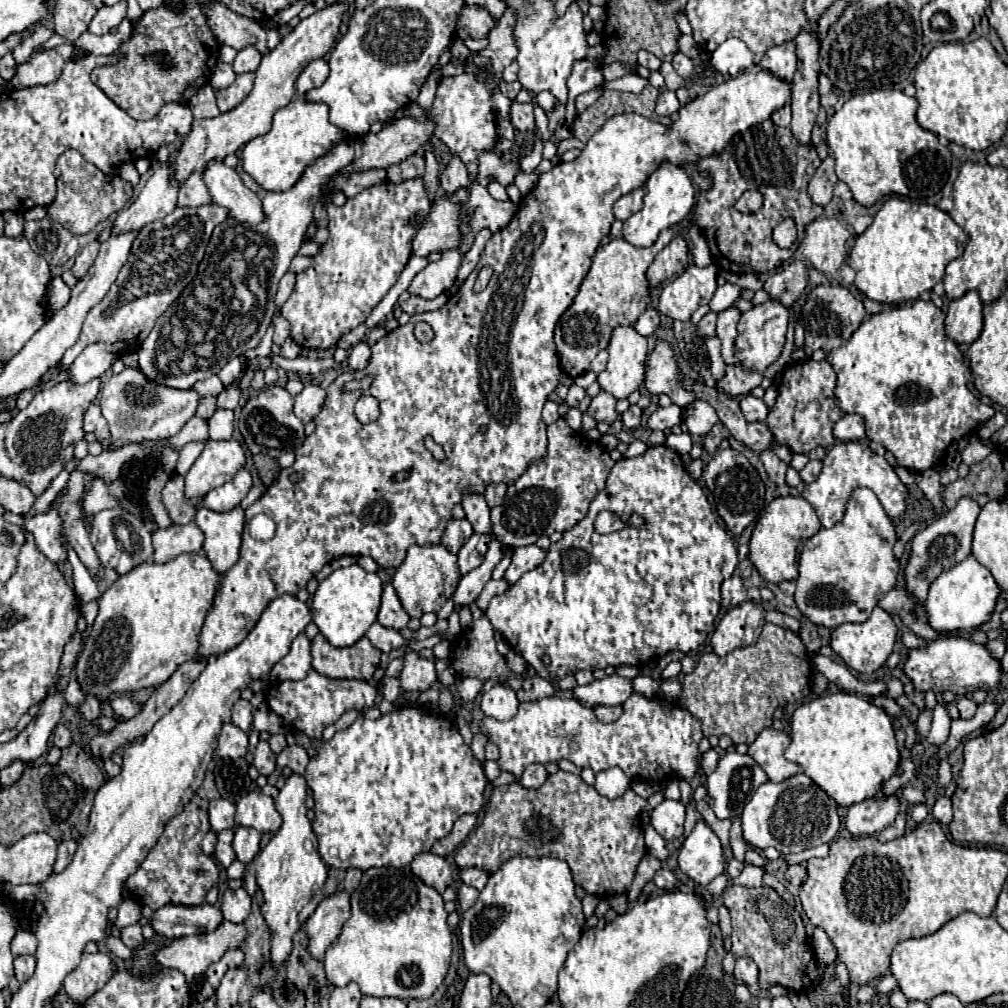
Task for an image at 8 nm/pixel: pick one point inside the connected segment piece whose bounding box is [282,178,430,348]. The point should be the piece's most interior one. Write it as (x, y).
(367, 248)

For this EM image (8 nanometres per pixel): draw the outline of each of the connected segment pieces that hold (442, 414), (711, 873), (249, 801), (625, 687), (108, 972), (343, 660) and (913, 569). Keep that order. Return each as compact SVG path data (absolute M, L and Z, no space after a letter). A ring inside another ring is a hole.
M746 70L742 74L738 74L736 78L728 80L728 82L722 82L722 84L714 84L710 86L710 90L706 90L704 94L696 96L692 102L688 102L686 106L680 108L680 114L678 118L674 120L672 128L666 128L662 126L660 122L656 120L650 120L650 118L644 118L640 114L618 114L614 118L610 118L590 140L588 144L584 146L582 154L574 160L574 162L560 162L556 164L552 170L540 174L540 180L536 184L536 188L524 198L524 204L522 208L514 214L514 218L510 220L510 224L506 228L502 228L500 232L496 232L482 256L480 256L480 262L478 266L474 268L474 272L464 280L464 284L458 288L456 294L450 296L448 304L442 306L440 310L434 310L434 312L424 312L424 314L414 314L410 318L410 322L406 326L398 326L394 332L386 334L382 340L378 340L374 346L372 346L372 358L370 358L370 364L362 370L362 372L350 372L350 374L340 374L328 388L326 388L326 402L322 406L322 412L314 418L316 422L316 430L314 434L310 434L304 444L300 446L300 450L296 452L296 462L290 466L290 468L284 468L278 476L278 480L274 484L268 486L268 490L246 510L246 528L244 528L244 536L242 536L242 546L240 546L240 560L222 576L222 582L220 582L220 588L218 588L218 594L214 598L214 606L212 610L208 612L206 616L206 622L202 626L202 632L200 632L200 648L198 648L198 658L200 660L210 660L214 658L216 654L224 654L224 650L232 650L232 646L236 646L236 642L240 642L240 638L244 638L244 634L248 634L248 630L252 630L252 626L256 626L256 618L260 618L260 614L264 612L264 606L268 606L268 602L272 602L272 598L278 596L278 590L286 590L288 594L296 594L300 588L306 586L306 582L316 576L324 564L332 562L334 558L340 558L340 556L372 556L376 560L376 564L380 568L398 568L402 562L404 562L404 556L406 556L406 550L410 544L438 544L440 542L440 536L444 532L444 526L446 522L452 518L450 510L454 504L458 504L462 500L460 496L460 490L466 488L470 492L484 492L484 488L490 484L490 482L506 482L506 484L512 484L524 470L530 462L534 460L540 460L544 454L546 454L546 424L542 422L540 418L540 412L542 412L542 406L544 402L548 400L548 394L556 390L558 386L558 378L562 374L560 370L560 362L558 362L558 356L556 356L556 348L554 348L554 326L556 322L560 320L560 316L564 314L564 310L568 310L568 306L572 306L574 298L576 298L576 290L580 288L580 282L584 280L584 274L588 274L590 266L592 266L592 254L596 254L596 250L600 248L600 240L604 236L608 236L610 232L610 226L614 222L614 214L612 214L612 206L614 202L632 192L634 188L640 188L648 176L652 174L652 170L656 170L660 166L662 160L672 160L676 164L688 164L688 162L694 162L702 156L708 156L708 154L718 154L722 152L728 142L732 140L734 134L738 132L744 132L748 130L750 126L770 118L776 110L780 110L780 106L784 106L786 102L790 102L790 94L792 94L792 82L784 82L782 78L776 78L774 74L768 74L768 70ZM484 266L490 266L492 268L492 278L488 282L488 286L482 290L482 292L474 292L474 282L478 278L478 272L484 268ZM418 322L428 322L434 330L434 340L428 342L428 344L420 344L412 330ZM364 376L374 376L374 382L368 390L354 390L354 392L346 392L344 390L344 384L350 382L350 380L360 380ZM360 396L374 396L380 404L380 416L374 420L374 422L368 422L368 424L362 424L356 414L354 414L354 406L358 402ZM426 436L432 436L432 440L436 444L440 444L446 452L446 460L444 462L438 462L434 460L434 456L430 454L430 450L426 450L424 446L424 438ZM256 514L266 514L270 516L274 522L276 522L276 534L272 540L268 542L260 542L260 540L254 540L250 534L248 534L248 524L250 520L256 516Z
M698 820L692 834L684 840L678 854L678 866L700 886L710 884L726 870L720 840L704 820Z
M248 792L236 804L236 824L250 826L258 832L276 832L282 826L282 818L274 808L274 800L262 792Z
M612 674L602 680L596 680L588 686L578 686L574 690L574 694L584 706L590 706L590 708L594 708L594 706L620 706L632 694L632 680Z
M84 952L78 968L72 970L72 974L68 974L62 988L70 994L74 1002L84 1002L92 994L96 994L112 978L112 974L112 962L106 954Z
M322 634L312 640L312 668L330 678L370 680L380 654L366 636L348 648L334 648Z
M962 498L954 510L950 510L946 516L938 518L936 522L932 522L926 530L918 532L912 540L912 554L906 566L906 586L908 590L918 598L918 602L922 604L930 584L938 578L938 574L958 562L962 562L972 548L972 530L974 530L974 522L980 514L980 506L974 498Z

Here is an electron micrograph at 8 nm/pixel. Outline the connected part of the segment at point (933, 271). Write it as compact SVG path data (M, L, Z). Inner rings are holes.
M892 196L874 216L874 224L856 238L850 252L850 266L856 272L854 286L866 298L882 304L916 300L944 278L946 264L964 252L964 244L964 230L946 212L928 203Z

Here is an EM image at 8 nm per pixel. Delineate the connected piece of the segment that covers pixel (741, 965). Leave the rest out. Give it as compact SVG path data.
M750 958L736 960L734 978L738 984L746 984L746 986L756 984L758 982L758 966L754 964L754 960L750 960Z

